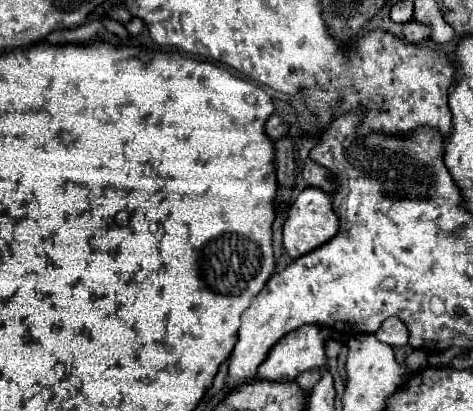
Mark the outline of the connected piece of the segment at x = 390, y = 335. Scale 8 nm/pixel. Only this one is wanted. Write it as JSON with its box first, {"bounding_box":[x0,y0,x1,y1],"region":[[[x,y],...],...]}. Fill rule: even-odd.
{"bounding_box":[374,317,408,347],"region":[[[388,317],[374,335],[378,341],[388,343],[392,347],[400,347],[408,343],[408,329],[398,317]]]}

